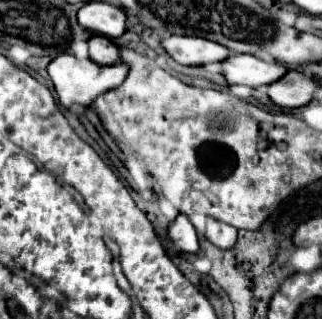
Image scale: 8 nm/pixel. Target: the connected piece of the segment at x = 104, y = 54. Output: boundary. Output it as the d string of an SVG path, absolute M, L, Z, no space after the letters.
M91 36L89 38L89 58L93 62L99 62L101 66L109 66L119 62L119 46L113 44L105 36Z

